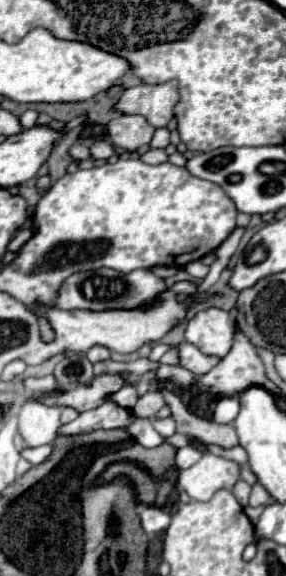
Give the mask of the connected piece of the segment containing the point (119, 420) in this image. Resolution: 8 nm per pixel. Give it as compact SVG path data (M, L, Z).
M104 402L98 408L92 408L88 412L82 412L76 420L60 426L58 436L72 436L72 434L84 434L84 432L92 432L92 430L100 430L100 428L124 428L126 424L130 424L132 412L128 408L116 406L112 402Z

